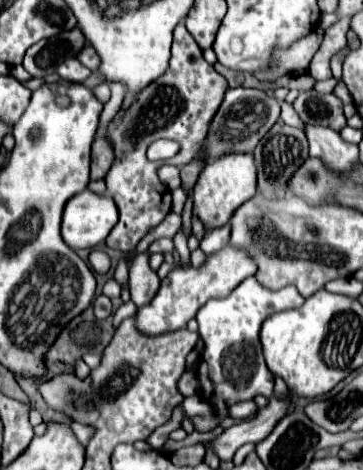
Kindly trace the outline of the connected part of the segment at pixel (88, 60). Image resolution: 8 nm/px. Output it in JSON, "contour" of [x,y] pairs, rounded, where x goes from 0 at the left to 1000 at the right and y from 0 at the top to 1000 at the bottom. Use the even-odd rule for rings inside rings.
{"contour":[[[234,96],[234,104],[212,117],[212,126],[234,138],[234,143],[245,143],[251,151],[262,151],[273,138],[267,138],[267,130],[273,130],[273,121],[267,121],[267,113],[262,113],[262,104],[251,100],[251,96]]]}

